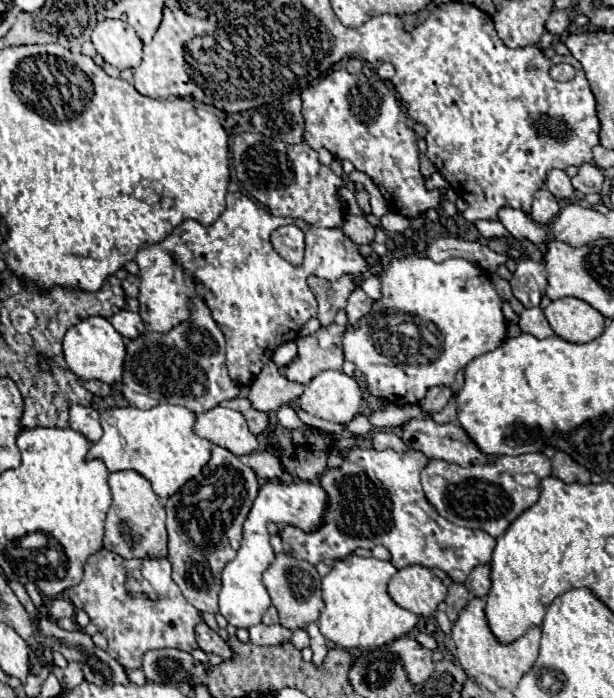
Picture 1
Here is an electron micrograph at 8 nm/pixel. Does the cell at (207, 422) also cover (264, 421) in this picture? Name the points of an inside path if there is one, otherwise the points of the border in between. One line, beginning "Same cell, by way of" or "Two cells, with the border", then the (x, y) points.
Two cells, with the border (220, 405), (225, 408), (235, 409), (244, 415), (250, 431), (257, 435)

